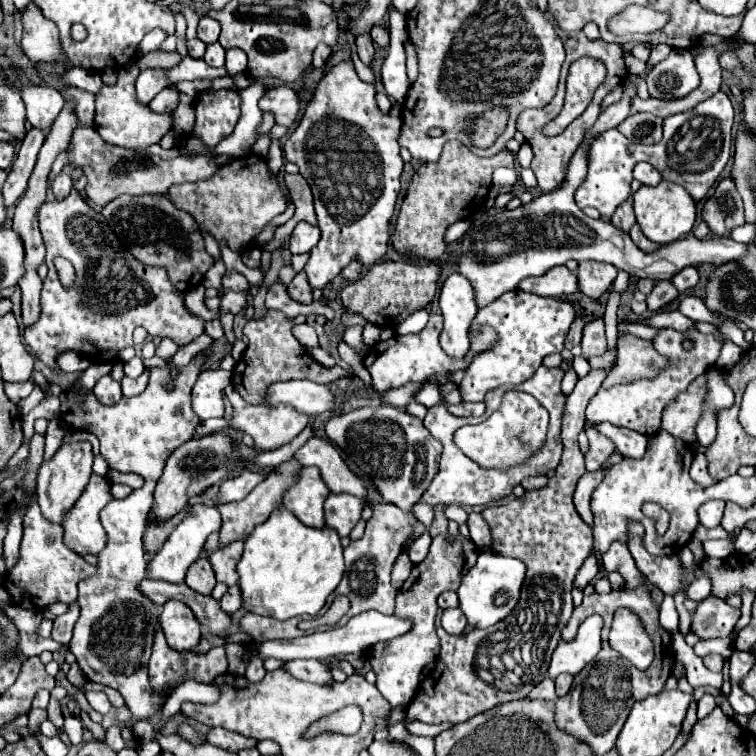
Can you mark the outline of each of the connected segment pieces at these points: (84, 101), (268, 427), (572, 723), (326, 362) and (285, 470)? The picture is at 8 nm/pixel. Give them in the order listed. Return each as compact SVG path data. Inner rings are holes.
M66 87L62 89L64 99L76 99L76 115L82 125L92 125L94 123L94 95L88 91L80 91L76 87Z
M232 385L226 387L226 397L230 399L230 403L232 403L232 407L234 407L232 419L227 421L224 418L213 418L201 422L196 428L193 438L196 439L210 433L218 432L219 429L228 426L238 429L238 431L244 431L244 433L248 433L248 435L252 435L252 439L254 439L254 443L256 443L258 449L262 449L262 451L272 451L272 449L278 449L278 447L286 445L286 443L290 443L290 441L308 425L308 421L312 419L310 415L300 413L300 411L296 411L296 409L290 407L290 405L274 405L274 407L268 407L268 405L250 405L250 403L246 403L246 401L236 393L236 389L234 389Z
M646 585L634 587L634 589L620 589L620 591L612 591L608 595L600 595L600 593L592 593L588 597L584 597L582 605L574 609L568 625L561 631L563 641L570 642L576 636L580 624L584 621L584 617L588 615L602 615L604 617L604 629L602 629L602 651L596 657L596 661L592 661L590 665L586 665L578 675L574 675L574 683L572 689L568 691L568 695L560 697L556 701L556 723L560 729L568 731L570 735L576 735L580 741L588 743L594 749L594 755L604 755L604 751L610 751L616 745L618 733L626 723L626 717L632 709L632 705L638 699L644 699L648 695L656 695L664 689L666 679L672 675L674 669L674 653L672 653L672 637L668 631L664 631L660 627L658 621L658 613L660 607L652 601L650 591ZM618 607L630 607L634 609L640 619L642 625L646 629L646 633L652 637L654 641L654 649L656 649L656 657L652 661L652 665L646 671L636 669L630 661L622 659L610 645L608 645L608 629L612 623L612 615Z
M321 347L314 348L309 353L316 362L322 364L325 367L333 367L336 365L335 359Z
M292 459L288 463L282 463L280 467L276 467L272 473L268 473L268 477L264 479L264 483L260 483L248 497L244 497L242 501L234 501L234 503L226 503L220 505L220 515L222 515L222 527L220 527L220 547L226 547L238 539L246 539L256 525L264 523L268 519L268 515L282 505L282 493L296 481L298 471L302 467Z

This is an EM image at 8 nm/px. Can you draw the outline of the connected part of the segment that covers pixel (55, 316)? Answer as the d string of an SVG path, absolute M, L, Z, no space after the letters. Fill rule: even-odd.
M72 189L70 195L60 203L44 203L40 207L40 231L46 243L46 265L48 275L44 279L42 287L42 315L40 321L32 327L26 327L24 339L34 351L34 355L44 361L50 369L58 371L56 357L62 351L78 351L92 361L110 361L116 357L116 351L124 347L132 347L132 331L136 327L144 327L150 335L156 337L170 337L176 345L188 345L198 335L204 333L204 321L198 317L192 317L184 307L184 293L178 291L170 279L164 267L150 267L140 263L122 243L116 241L114 231L104 221L102 213L94 211L84 197ZM64 257L74 265L76 281L70 289L66 289L56 273L54 259Z

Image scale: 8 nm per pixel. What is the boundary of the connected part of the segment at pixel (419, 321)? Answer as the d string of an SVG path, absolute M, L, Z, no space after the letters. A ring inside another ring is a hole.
M418 309L418 311L414 311L412 315L408 315L402 323L398 323L398 325L394 327L394 333L398 333L398 335L404 335L404 333L418 333L420 329L426 327L428 317L430 317L430 313L428 313L426 309Z

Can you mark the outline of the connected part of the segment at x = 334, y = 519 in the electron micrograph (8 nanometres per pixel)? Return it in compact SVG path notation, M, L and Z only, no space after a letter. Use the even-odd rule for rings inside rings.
M330 493L324 501L326 525L336 529L340 537L348 537L352 527L360 521L364 507L366 503L360 497L348 493Z

